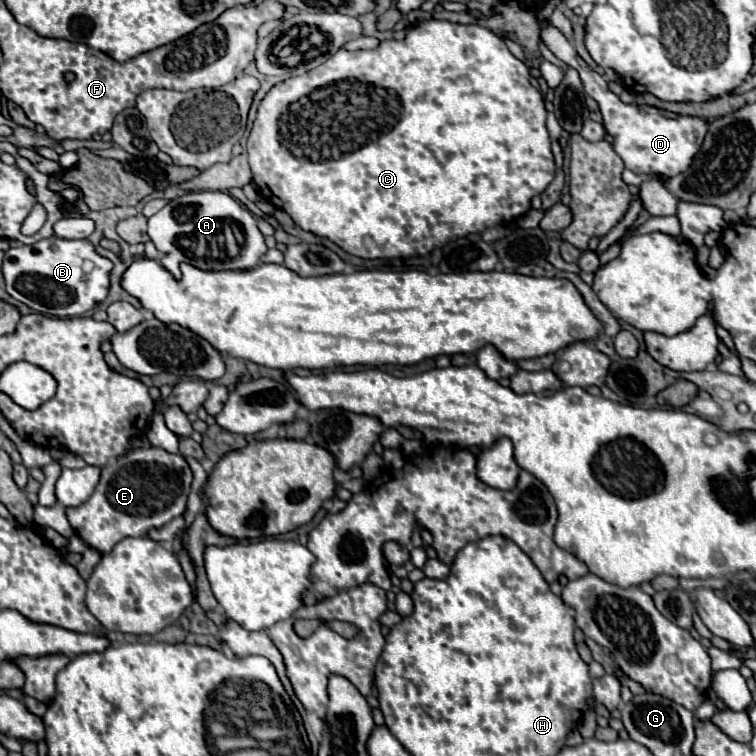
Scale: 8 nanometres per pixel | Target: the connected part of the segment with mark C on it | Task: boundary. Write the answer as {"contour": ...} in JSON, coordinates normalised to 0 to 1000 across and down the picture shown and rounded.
{"contour":[[[582,25],[556,28],[537,38],[532,54],[511,52],[497,65],[487,67],[444,67],[431,83],[402,99],[384,102],[362,112],[341,142],[339,160],[333,165],[325,202],[333,224],[336,242],[344,261],[357,266],[362,274],[378,279],[389,295],[399,303],[413,306],[421,313],[431,313],[452,327],[458,335],[479,343],[521,343],[566,337],[571,329],[590,324],[598,316],[616,313],[622,308],[638,308],[646,300],[690,287],[701,276],[701,263],[720,255],[735,229],[728,181],[722,173],[722,144],[720,134],[706,115],[701,91],[685,81],[669,62],[669,57],[638,33],[611,33]]]}

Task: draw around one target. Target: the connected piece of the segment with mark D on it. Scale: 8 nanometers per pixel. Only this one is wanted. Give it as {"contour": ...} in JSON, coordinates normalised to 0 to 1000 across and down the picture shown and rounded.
{"contour":[[[709,25],[714,33],[714,49],[722,57],[722,62],[749,86],[759,89],[767,97],[767,104],[772,110],[775,123],[791,136],[799,168],[804,179],[812,184],[812,200],[823,208],[828,224],[849,231],[849,229],[868,229],[868,231],[884,231],[892,234],[902,229],[915,216],[918,202],[923,202],[923,192],[929,192],[929,181],[934,179],[934,160],[926,155],[897,155],[894,149],[876,147],[860,139],[828,139],[820,134],[817,126],[807,123],[802,107],[796,99],[791,99],[783,89],[775,86],[775,81],[762,70],[759,60],[743,46],[741,38],[735,38],[725,25]]]}

